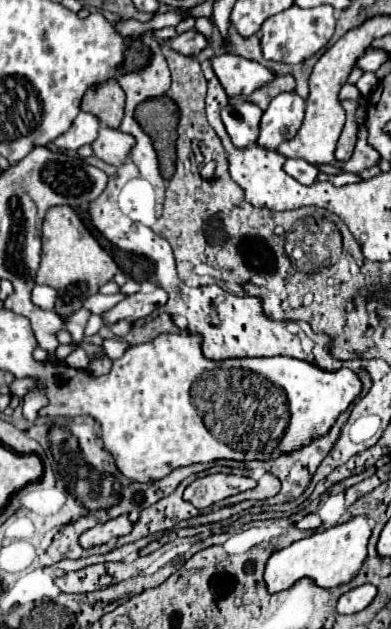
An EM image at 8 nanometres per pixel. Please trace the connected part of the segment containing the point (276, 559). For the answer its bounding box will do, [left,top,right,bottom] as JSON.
[265,517,371,593]

